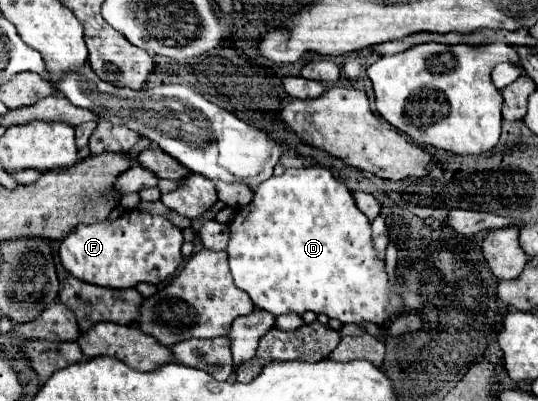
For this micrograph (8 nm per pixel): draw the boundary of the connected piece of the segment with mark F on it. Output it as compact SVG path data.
M138 209L124 211L118 219L100 221L92 225L78 225L60 245L60 261L68 273L80 281L110 287L130 289L138 283L160 285L174 275L182 263L180 247L184 243L182 231L164 215L142 213Z

